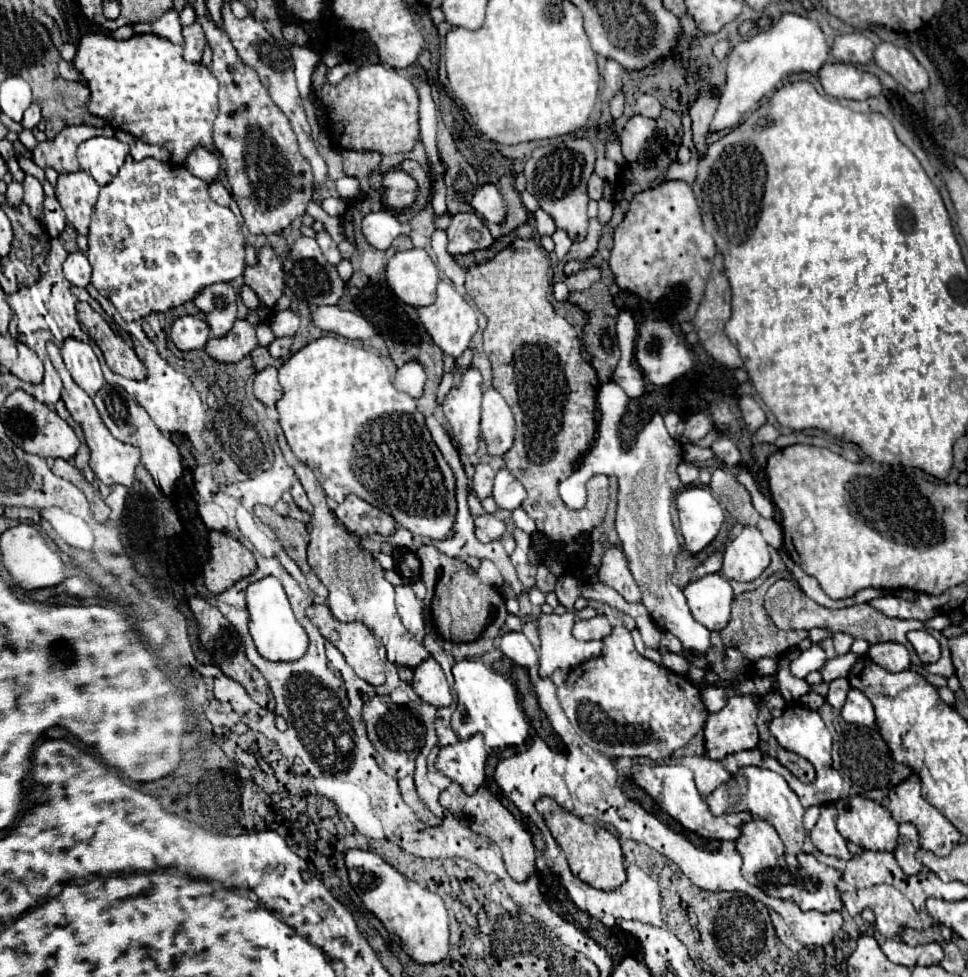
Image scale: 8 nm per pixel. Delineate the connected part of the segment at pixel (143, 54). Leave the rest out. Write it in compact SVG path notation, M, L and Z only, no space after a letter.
M86 34L80 40L74 66L90 88L88 112L104 118L112 128L130 132L146 144L166 148L172 154L170 162L174 164L184 164L186 156L198 144L216 152L212 142L212 124L218 114L218 80L200 62L186 62L182 58L182 46L156 34L134 34L128 40L114 40L106 34Z

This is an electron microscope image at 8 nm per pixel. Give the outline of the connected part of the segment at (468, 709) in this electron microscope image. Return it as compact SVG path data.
M460 660L452 668L454 690L458 706L452 714L452 728L458 738L468 740L476 732L484 734L488 748L504 748L522 744L528 736L528 722L522 706L518 704L516 688L500 672L492 670L480 660Z

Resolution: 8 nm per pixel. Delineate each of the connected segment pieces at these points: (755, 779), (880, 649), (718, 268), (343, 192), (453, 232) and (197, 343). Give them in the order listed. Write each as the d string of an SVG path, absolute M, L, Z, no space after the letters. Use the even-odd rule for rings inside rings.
M740 768L736 774L730 776L728 782L720 784L710 796L706 796L706 802L710 804L710 810L714 816L730 814L730 812L754 812L756 818L762 818L770 822L776 832L782 836L782 842L786 846L786 860L788 864L796 864L796 856L802 852L802 842L806 836L806 830L802 826L804 820L804 806L800 804L796 792L786 784L786 780L766 768Z
M878 642L878 644L872 644L870 650L868 650L868 656L876 664L884 666L890 672L902 672L902 670L910 668L910 654L898 642Z
M716 254L714 256L714 264L712 264L712 272L708 276L708 282L706 282L706 294L704 294L704 300L692 320L694 324L694 330L698 334L698 340L702 344L702 348L722 366L726 368L740 368L742 366L742 360L738 356L738 350L734 348L734 344L728 340L728 336L724 334L724 324L728 322L730 318L730 284L724 276L724 264L722 264L722 256Z
M344 176L340 180L336 180L336 190L340 192L340 196L358 196L360 194L360 184L356 178Z
M474 212L454 214L454 220L446 234L450 254L468 254L474 250L484 250L494 242L490 230Z
M180 316L172 324L170 338L180 350L198 350L206 346L210 330L208 324L196 316Z

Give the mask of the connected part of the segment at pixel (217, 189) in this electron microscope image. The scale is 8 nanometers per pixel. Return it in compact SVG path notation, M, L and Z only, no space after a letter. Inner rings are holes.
M212 182L208 188L210 188L210 196L212 196L212 200L214 200L216 204L228 206L228 204L232 202L232 196L228 194L228 190L226 190L220 182Z

